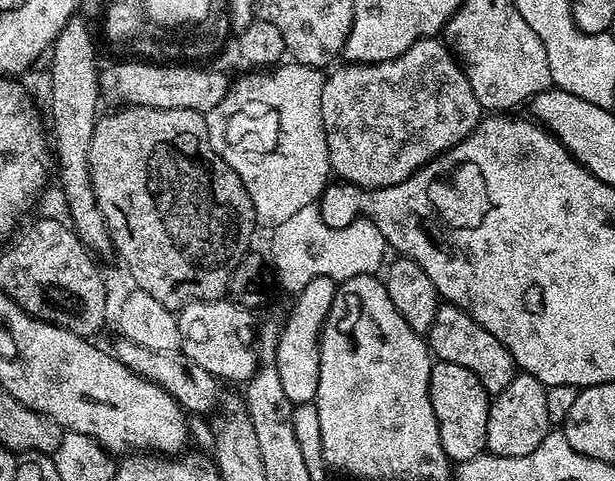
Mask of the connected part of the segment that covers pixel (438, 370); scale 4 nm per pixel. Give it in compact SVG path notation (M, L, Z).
M435 362L430 368L430 400L440 429L440 445L455 464L466 463L486 451L491 396L482 388L476 373L464 365Z

